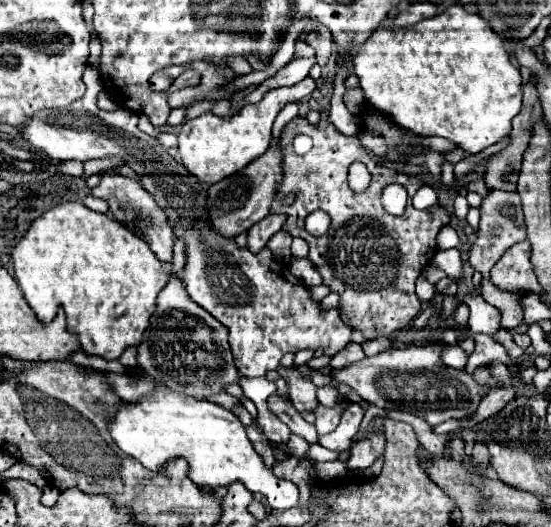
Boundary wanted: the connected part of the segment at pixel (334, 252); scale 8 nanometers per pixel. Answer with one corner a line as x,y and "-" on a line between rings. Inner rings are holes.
304,117
292,119
282,131
282,149
284,181
282,187
278,187
272,211
288,215
286,225
282,227
284,231
292,237
302,237
308,241
308,257
320,271
324,285
340,293
342,319
346,319
350,327
360,329
368,339
390,337
394,331
408,327
422,309
422,303
414,293
416,277
426,269
438,251
436,235
440,227
450,221
450,213
444,206
436,211
416,213
412,206
412,195
416,193
412,177
376,163
370,165
370,187
360,195
352,193
346,183
348,167
354,161
366,163
366,151
362,151
358,137
342,135
330,121
320,121
318,127
312,127
-
298,133
314,139
312,149
306,155
296,155
292,151
292,139
-
390,183
400,183
408,189
407,206
402,217
396,219
392,219
386,211
376,209
376,191
-
288,193
296,195
292,205
284,203
-
316,209
322,209
332,217
330,231
324,237
314,237
304,229
304,217
-
416,215
420,215
420,219
416,219

